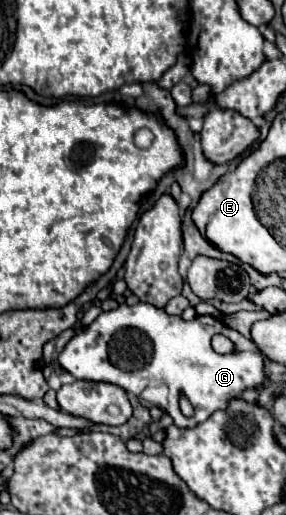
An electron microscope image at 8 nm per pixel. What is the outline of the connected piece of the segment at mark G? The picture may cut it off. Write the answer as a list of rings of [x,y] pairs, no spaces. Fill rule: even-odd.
[[[141,302],[135,306],[121,304],[111,312],[101,312],[87,330],[81,330],[69,340],[57,356],[57,364],[75,378],[117,384],[133,392],[145,406],[147,402],[141,398],[143,388],[165,384],[171,394],[171,418],[179,428],[191,428],[205,422],[215,410],[225,410],[231,398],[237,398],[247,388],[265,388],[269,376],[263,370],[263,360],[253,340],[241,336],[213,316],[197,316],[185,322],[181,316],[169,316],[165,310]],[[215,334],[229,336],[235,350],[217,354],[211,348],[211,336]],[[179,396],[187,396],[193,404],[193,418],[181,414]]]

